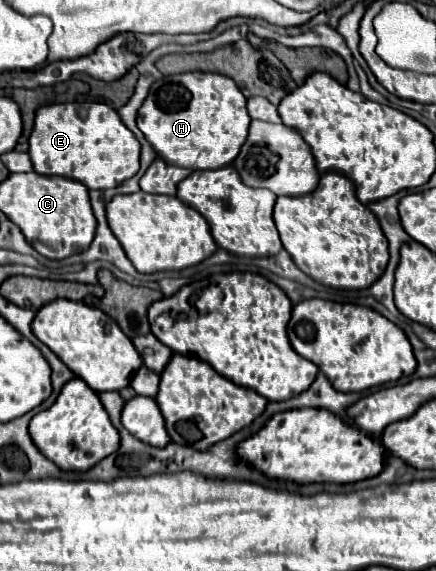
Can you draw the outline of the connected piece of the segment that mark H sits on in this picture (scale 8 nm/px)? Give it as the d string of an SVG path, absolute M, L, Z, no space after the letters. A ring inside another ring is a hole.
M211 72L171 74L149 88L137 112L137 126L167 164L189 170L217 170L237 158L247 138L251 118L245 104L245 96L229 76Z

